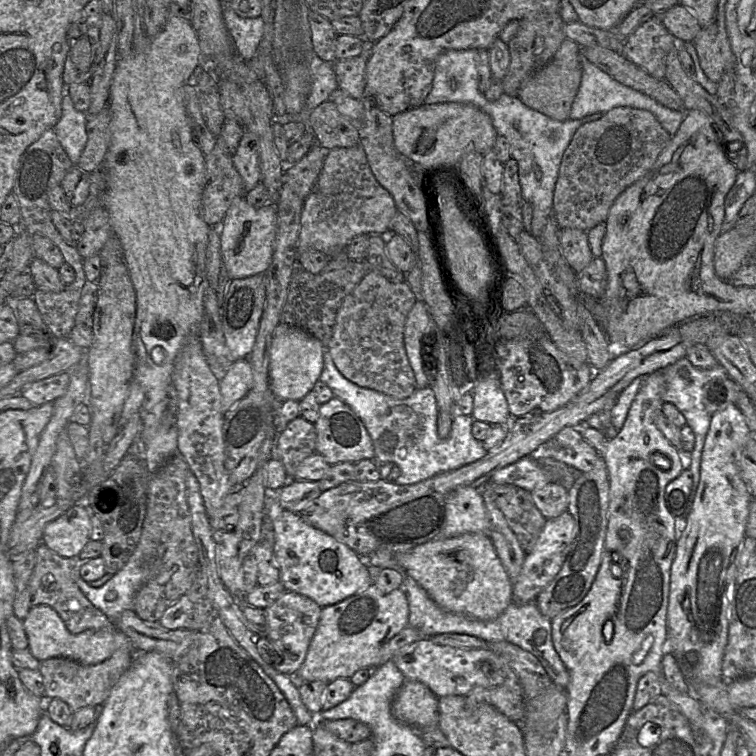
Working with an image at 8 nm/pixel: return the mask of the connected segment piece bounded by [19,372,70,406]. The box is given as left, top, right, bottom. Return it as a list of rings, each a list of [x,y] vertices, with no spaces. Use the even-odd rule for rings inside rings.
[[[63,372],[27,385],[19,393],[34,406],[53,403],[61,397],[70,383],[69,372]]]

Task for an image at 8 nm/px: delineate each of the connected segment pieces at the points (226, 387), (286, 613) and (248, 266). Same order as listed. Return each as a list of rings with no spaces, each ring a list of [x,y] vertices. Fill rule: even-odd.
[[[240,359],[230,364],[225,376],[219,381],[224,413],[249,392],[252,380],[253,372],[249,359]]]
[[[287,591],[264,609],[266,617],[264,637],[277,648],[276,653],[281,656],[280,663],[272,665],[277,672],[296,677],[318,626],[321,610],[322,608],[308,597]]]
[[[244,195],[238,196],[232,201],[218,233],[222,262],[230,280],[264,275],[272,262],[274,252],[277,233],[276,207],[268,203],[254,208],[246,202]]]

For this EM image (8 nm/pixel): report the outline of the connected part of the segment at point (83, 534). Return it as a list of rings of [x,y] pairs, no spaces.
[[[77,503],[45,526],[42,543],[62,557],[77,557],[89,542],[90,533],[91,514],[84,503]]]

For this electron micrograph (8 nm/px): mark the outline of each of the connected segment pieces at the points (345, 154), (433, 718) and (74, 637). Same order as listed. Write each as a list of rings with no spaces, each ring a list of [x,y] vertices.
[[[359,144],[326,150],[314,188],[303,201],[297,256],[300,251],[316,249],[332,258],[344,252],[345,246],[358,235],[387,237],[389,224],[397,211],[390,193],[375,179]]]
[[[406,680],[392,705],[393,717],[417,731],[438,726],[439,698],[423,683]]]
[[[46,605],[32,607],[23,621],[23,627],[28,639],[28,649],[39,662],[62,657],[84,665],[95,665],[107,660],[119,649],[129,649],[132,654],[136,653],[128,637],[118,629],[86,630],[71,634],[57,612]]]

